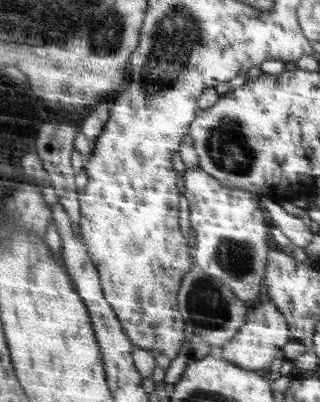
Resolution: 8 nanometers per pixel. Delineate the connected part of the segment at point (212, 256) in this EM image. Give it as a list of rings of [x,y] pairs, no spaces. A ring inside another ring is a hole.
[[[187,168],[184,175],[184,181],[184,186],[186,188],[186,198],[184,201],[187,211],[186,220],[197,233],[197,237],[193,238],[193,240],[196,242],[194,261],[197,263],[197,267],[201,268],[205,274],[219,279],[225,286],[232,289],[233,294],[236,294],[241,300],[255,300],[255,298],[259,296],[259,292],[261,292],[261,278],[264,278],[265,282],[265,276],[267,276],[267,266],[268,262],[271,261],[272,246],[274,245],[272,233],[273,218],[271,218],[271,216],[269,216],[269,212],[263,208],[263,204],[261,204],[261,197],[259,197],[258,194],[251,194],[245,188],[225,186],[214,175],[211,175],[208,173],[208,171],[204,171],[199,168]]]

